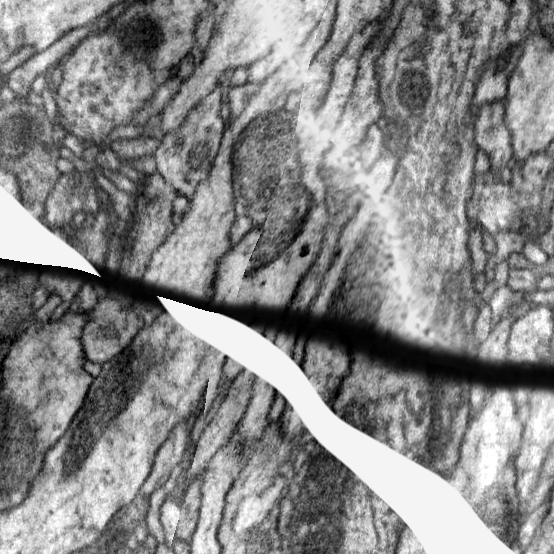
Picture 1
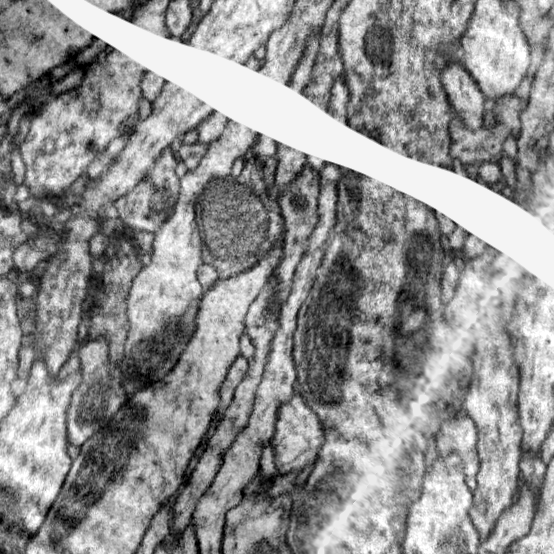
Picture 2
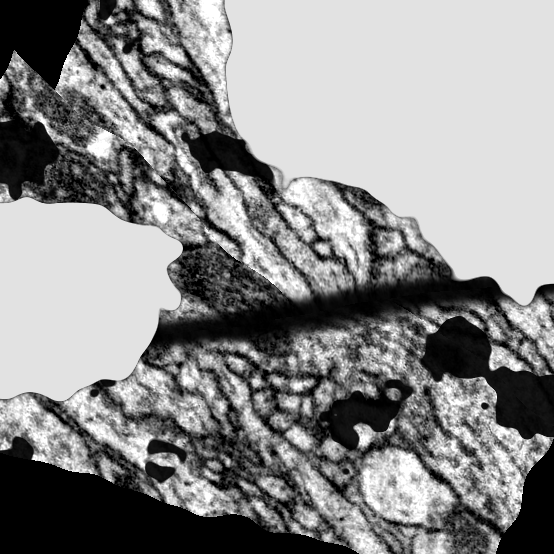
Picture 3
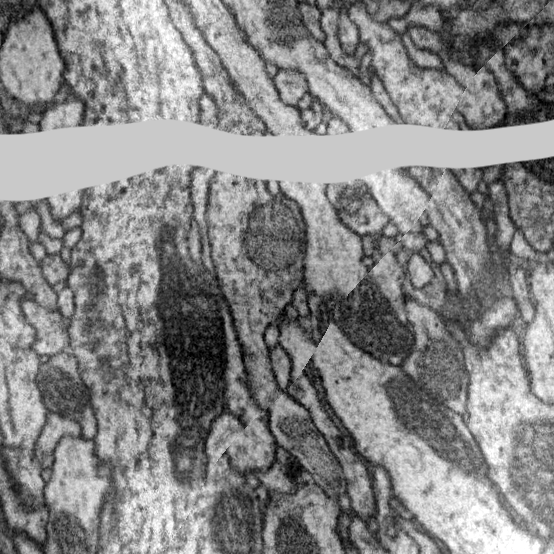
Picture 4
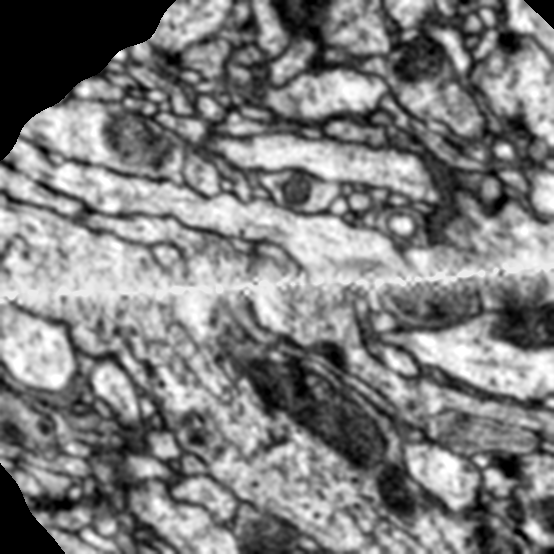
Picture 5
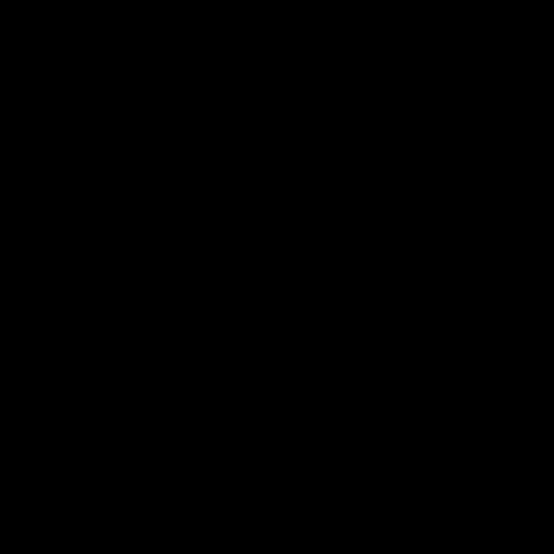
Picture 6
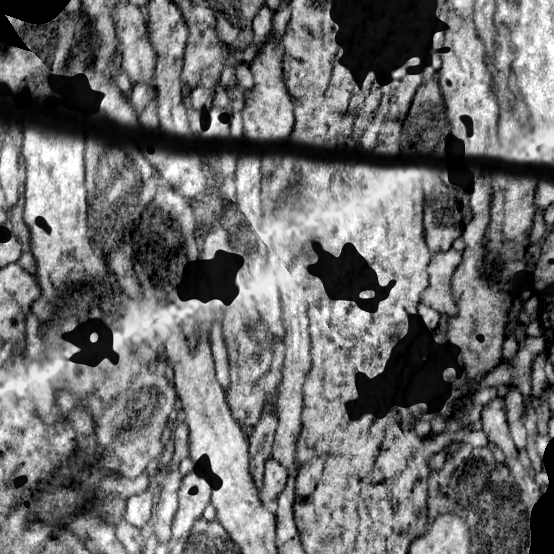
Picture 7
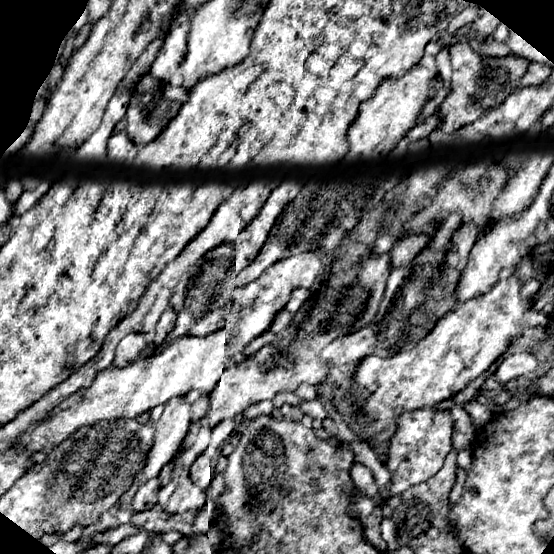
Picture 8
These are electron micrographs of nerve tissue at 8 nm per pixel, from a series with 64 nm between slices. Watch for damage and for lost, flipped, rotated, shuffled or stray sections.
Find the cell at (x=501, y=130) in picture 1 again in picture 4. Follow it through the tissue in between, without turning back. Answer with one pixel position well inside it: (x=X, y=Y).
(x=61, y=122)

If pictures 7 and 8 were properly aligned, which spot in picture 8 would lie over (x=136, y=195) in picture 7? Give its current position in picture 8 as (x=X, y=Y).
(x=404, y=284)

